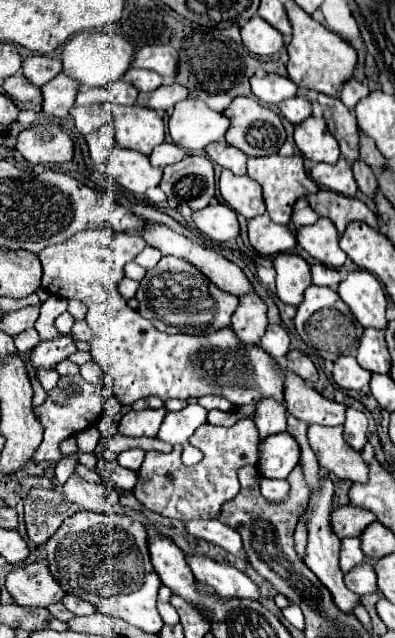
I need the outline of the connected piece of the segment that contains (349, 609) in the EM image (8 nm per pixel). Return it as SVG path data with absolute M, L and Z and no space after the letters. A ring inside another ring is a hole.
M324 480L322 484L322 490L318 496L310 496L310 502L308 502L308 510L304 512L302 520L306 518L306 524L308 524L308 546L306 546L306 558L304 558L304 564L318 576L318 580L330 590L332 598L334 598L334 604L346 612L346 614L354 614L354 608L360 606L360 598L350 592L344 584L344 572L340 570L340 564L338 564L338 556L340 556L340 540L336 534L332 534L332 528L330 528L330 506L332 506L332 494L334 494L334 486L332 486L332 480Z

